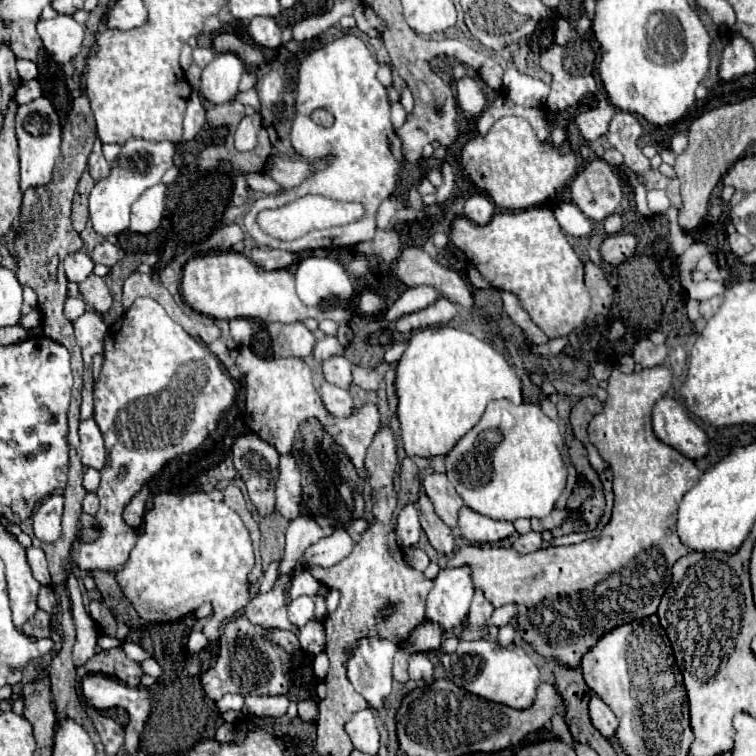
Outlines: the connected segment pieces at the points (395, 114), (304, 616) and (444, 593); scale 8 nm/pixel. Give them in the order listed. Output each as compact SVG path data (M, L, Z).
M394 102L394 104L390 106L390 118L392 118L394 130L398 130L398 128L404 124L406 114L404 114L404 108L402 108L402 104L400 104L400 102Z
M300 596L300 598L294 598L290 604L288 604L288 618L292 624L296 626L304 626L308 620L314 618L314 602L312 598L308 596Z
M468 566L440 570L426 604L428 620L442 624L446 630L460 630L472 596L474 584Z

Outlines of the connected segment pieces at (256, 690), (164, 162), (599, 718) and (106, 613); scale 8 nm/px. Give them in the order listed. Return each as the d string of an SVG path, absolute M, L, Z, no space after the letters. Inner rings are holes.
M244 614L226 622L220 636L220 654L212 668L204 670L200 676L202 688L210 700L220 700L224 694L240 696L280 696L290 690L290 654L268 640L270 628L252 624Z
M128 140L122 148L122 154L112 164L112 174L106 180L96 182L90 192L90 222L96 234L108 238L124 232L130 226L130 206L136 202L142 192L160 182L162 174L172 168L172 154L176 146L172 142L150 144L146 140Z
M594 692L590 696L588 702L590 708L590 720L594 724L594 728L604 736L604 738L612 738L614 730L618 728L618 718L614 716L614 712L602 702L602 698L598 698Z
M98 600L90 602L90 616L98 624L98 628L100 628L102 634L112 636L112 638L116 636L116 620L114 620L112 612L102 602L98 602Z

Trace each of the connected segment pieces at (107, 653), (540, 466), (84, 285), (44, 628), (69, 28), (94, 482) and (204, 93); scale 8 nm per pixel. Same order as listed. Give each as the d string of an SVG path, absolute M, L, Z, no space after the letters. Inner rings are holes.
M112 648L112 650L102 650L100 654L92 656L86 664L77 668L79 680L88 674L106 674L118 678L129 686L138 686L144 672L140 664L130 660L120 648Z
M492 400L486 406L480 422L466 432L458 444L444 456L446 476L464 500L468 508L478 514L484 514L494 520L514 522L516 518L544 518L552 512L554 502L566 486L568 470L562 460L564 438L560 436L558 424L550 420L540 406L536 404L520 404L514 406L510 400Z
M90 274L84 282L78 284L80 294L84 298L84 302L98 314L106 314L112 308L112 294L108 290L108 286L104 284L104 280L96 274Z
M36 610L36 614L26 622L30 624L32 636L50 636L50 614L44 610Z
M56 16L52 20L40 20L38 34L52 58L64 64L80 52L84 28L72 16Z
M88 468L88 472L84 474L82 486L84 486L88 492L96 492L96 490L98 490L98 484L100 484L100 472L94 470L94 468Z
M216 54L210 64L206 64L200 84L198 84L198 96L212 102L222 104L228 100L234 100L238 92L238 82L242 72L246 70L244 62L236 54Z

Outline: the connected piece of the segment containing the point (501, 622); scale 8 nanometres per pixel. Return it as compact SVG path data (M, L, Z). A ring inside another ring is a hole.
M508 604L506 608L498 608L498 610L494 610L494 614L490 616L488 624L490 624L490 626L506 626L506 624L514 618L514 612L516 612L514 604Z

